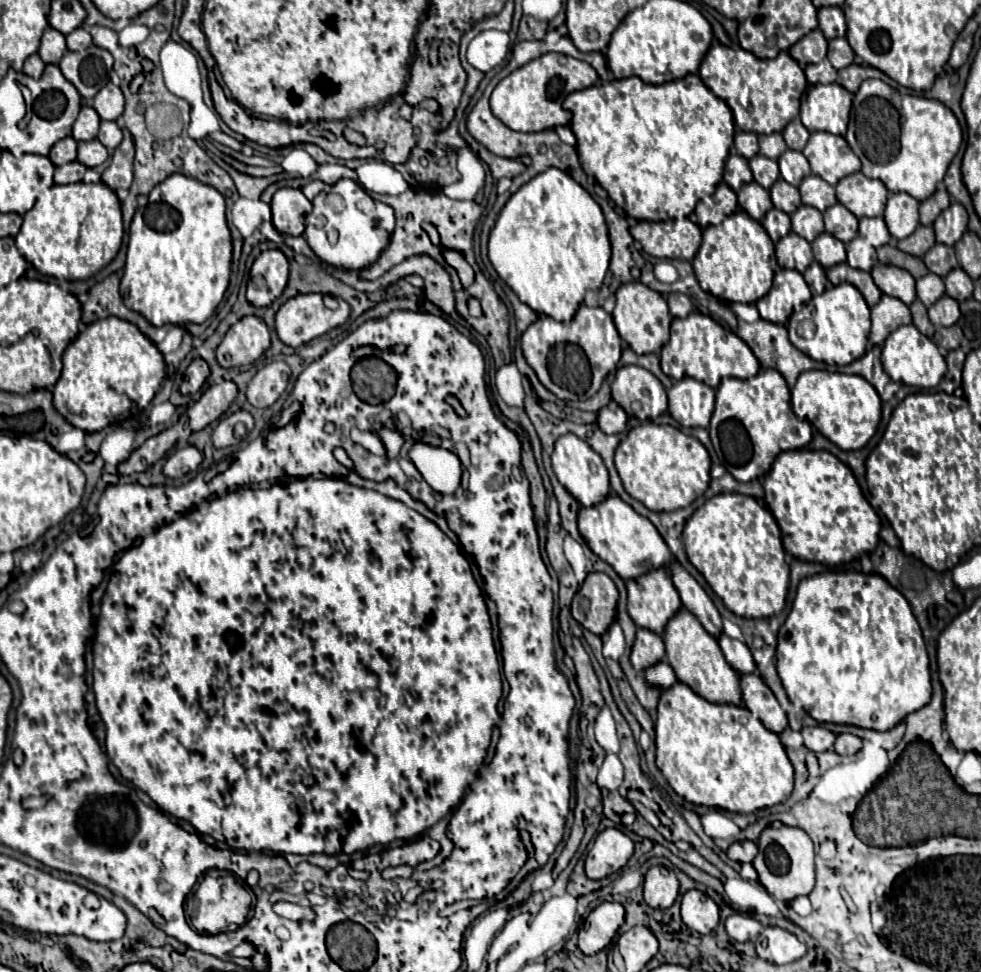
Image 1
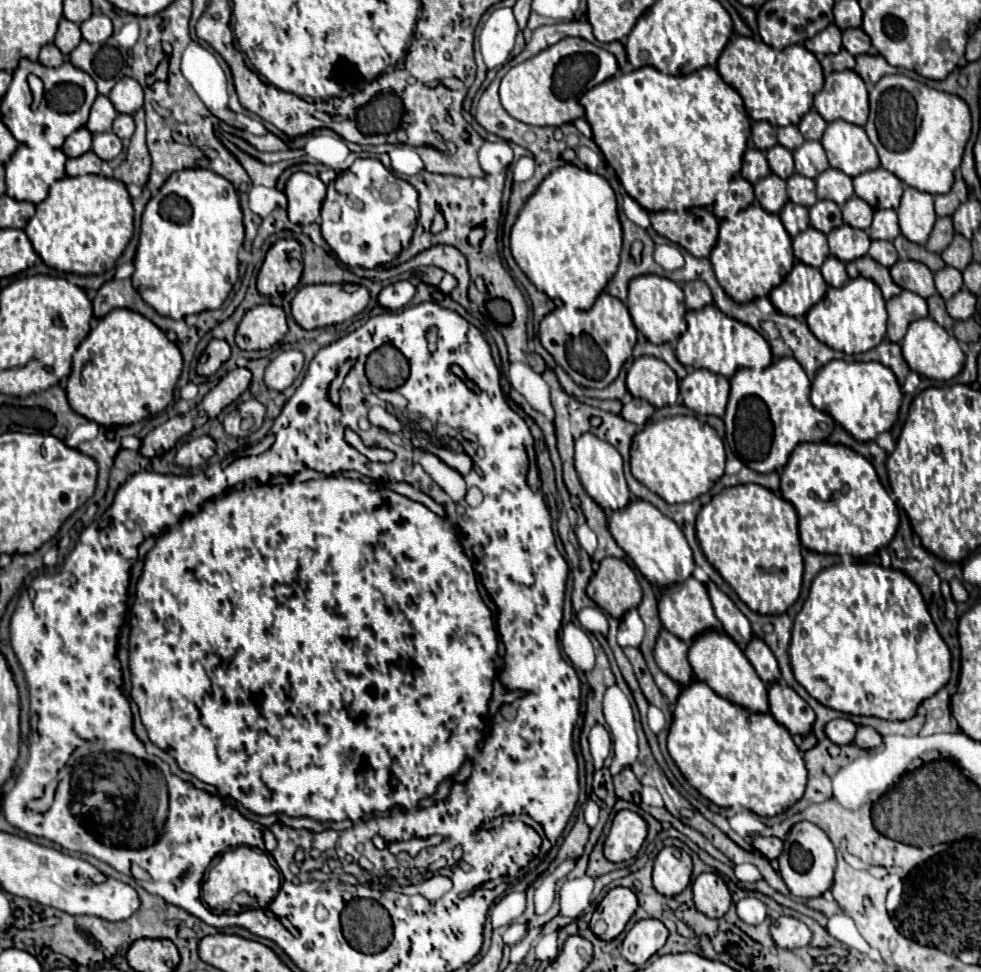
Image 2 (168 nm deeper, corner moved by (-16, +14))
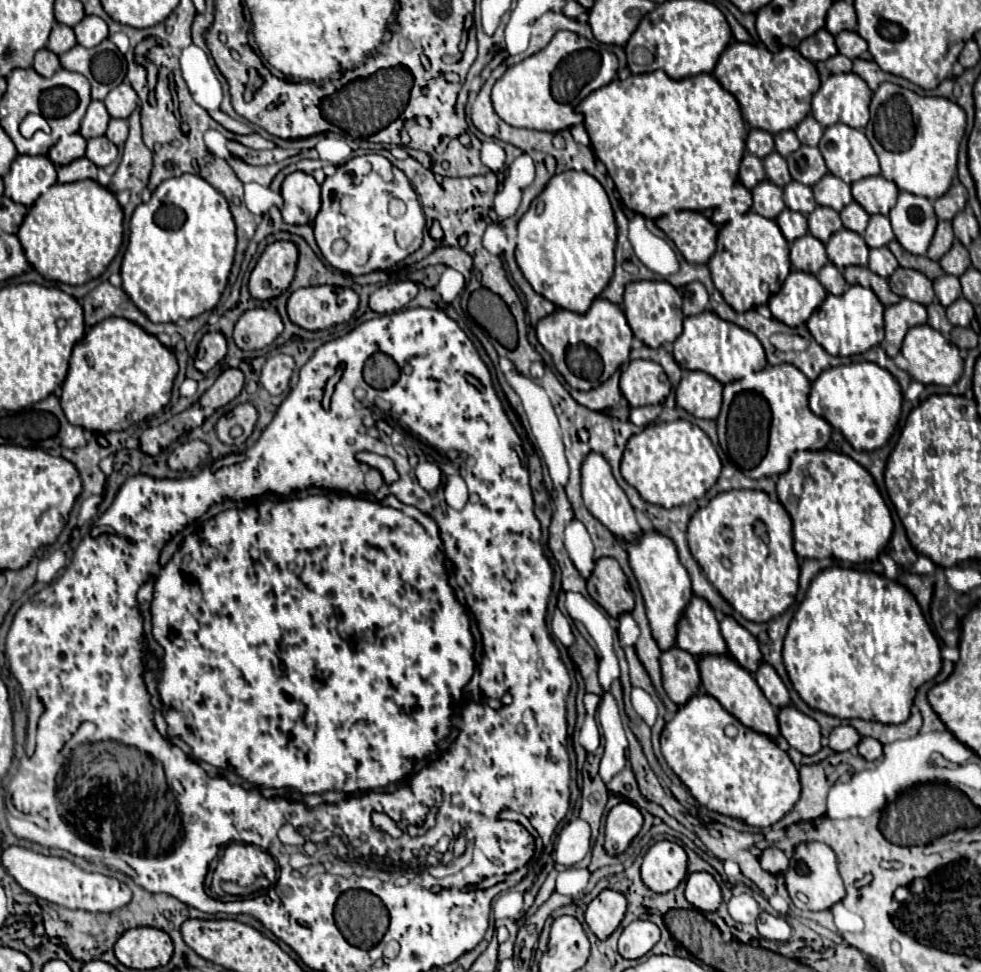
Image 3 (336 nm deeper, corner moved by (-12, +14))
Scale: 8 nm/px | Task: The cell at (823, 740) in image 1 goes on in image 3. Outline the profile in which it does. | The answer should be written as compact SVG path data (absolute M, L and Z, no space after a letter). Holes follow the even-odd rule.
M842 725L830 733L830 749L834 749L836 753L842 753L842 751L856 747L860 743L860 739L862 737L860 737L860 733L856 733L854 727Z

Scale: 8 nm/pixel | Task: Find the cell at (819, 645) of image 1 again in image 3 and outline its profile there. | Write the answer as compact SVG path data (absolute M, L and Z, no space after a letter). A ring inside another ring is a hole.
M856 569L820 571L784 639L784 665L802 701L840 719L904 723L918 687L942 669L940 645L920 605L898 581Z

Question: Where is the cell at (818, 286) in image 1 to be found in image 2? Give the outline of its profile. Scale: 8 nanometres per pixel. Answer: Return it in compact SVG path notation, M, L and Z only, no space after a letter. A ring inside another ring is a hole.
M828 257L828 261L824 261L824 265L820 267L824 279L828 281L830 287L840 287L848 281L848 275L846 275L846 269L844 269L844 263L836 257Z

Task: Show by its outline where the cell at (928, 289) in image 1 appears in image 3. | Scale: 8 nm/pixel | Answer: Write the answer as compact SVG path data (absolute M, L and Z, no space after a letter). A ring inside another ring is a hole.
M942 275L940 279L936 279L934 291L936 291L936 297L942 303L942 307L948 307L950 303L954 303L962 295L960 281L954 275Z

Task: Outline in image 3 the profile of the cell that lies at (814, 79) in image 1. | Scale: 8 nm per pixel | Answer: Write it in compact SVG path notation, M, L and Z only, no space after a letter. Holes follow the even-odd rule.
M836 55L836 57L830 57L830 59L826 61L822 61L822 63L816 63L816 68L819 72L821 84L824 83L824 79L828 79L832 77L832 75L842 75L842 73L853 73L852 72L853 62L848 59L848 57L844 57L844 55Z

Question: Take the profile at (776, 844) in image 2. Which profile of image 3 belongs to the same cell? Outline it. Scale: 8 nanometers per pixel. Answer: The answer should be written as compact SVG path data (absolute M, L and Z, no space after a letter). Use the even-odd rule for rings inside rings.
M768 847L768 849L762 851L760 865L762 865L764 871L768 871L768 873L772 873L772 875L778 875L778 873L786 873L790 861L788 861L788 857L786 857L780 849Z

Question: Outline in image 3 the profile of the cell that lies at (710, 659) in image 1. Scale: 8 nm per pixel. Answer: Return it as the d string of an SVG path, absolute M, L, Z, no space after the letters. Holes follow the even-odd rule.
M716 655L702 657L698 665L700 665L700 675L702 675L702 685L714 699L718 699L718 703L730 715L734 715L744 727L748 727L756 733L762 733L770 739L778 739L778 735L780 735L778 713L776 713L776 709L772 709L772 705L764 697L762 689L758 687L758 683L752 677L752 673L748 673L746 669L740 669L740 665L736 665L736 661L732 661L730 657L724 657L724 655L722 657L716 657Z

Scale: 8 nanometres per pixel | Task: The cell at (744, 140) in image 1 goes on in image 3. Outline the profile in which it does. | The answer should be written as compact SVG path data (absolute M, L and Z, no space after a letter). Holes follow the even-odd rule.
M750 129L748 139L746 139L746 149L748 149L748 153L764 159L766 155L770 155L774 151L774 139L770 133L766 133L762 129Z

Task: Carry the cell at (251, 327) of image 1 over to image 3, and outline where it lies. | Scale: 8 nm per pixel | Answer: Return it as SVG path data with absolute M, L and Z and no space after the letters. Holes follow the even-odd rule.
M254 307L246 311L236 327L234 341L244 351L256 351L270 345L282 333L282 319L276 311Z

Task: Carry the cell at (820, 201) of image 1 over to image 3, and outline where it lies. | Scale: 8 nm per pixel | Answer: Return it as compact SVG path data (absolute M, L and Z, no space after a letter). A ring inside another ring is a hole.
M832 173L824 175L814 187L814 197L818 201L818 205L830 207L834 211L840 211L842 207L846 207L848 203L852 203L852 193L850 193L850 185L846 185L842 179L834 177Z

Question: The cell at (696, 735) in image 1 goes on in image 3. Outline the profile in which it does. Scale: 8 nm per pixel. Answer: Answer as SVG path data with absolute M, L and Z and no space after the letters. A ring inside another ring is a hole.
M694 695L686 705L682 705L678 713L674 715L674 719L666 723L660 743L662 743L664 759L668 761L670 769L678 775L678 779L688 787L692 797L716 813L742 819L746 823L748 819L750 821L780 821L800 797L800 779L790 757L766 735L760 735L744 727L712 695ZM728 725L738 729L736 737L726 735Z

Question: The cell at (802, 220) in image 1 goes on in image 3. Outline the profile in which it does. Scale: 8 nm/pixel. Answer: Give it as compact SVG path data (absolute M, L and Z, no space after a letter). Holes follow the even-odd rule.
M816 207L810 215L808 215L808 229L810 233L820 239L820 241L828 241L832 233L840 231L842 229L842 221L840 221L840 215L834 211L834 209L828 209L828 207Z

